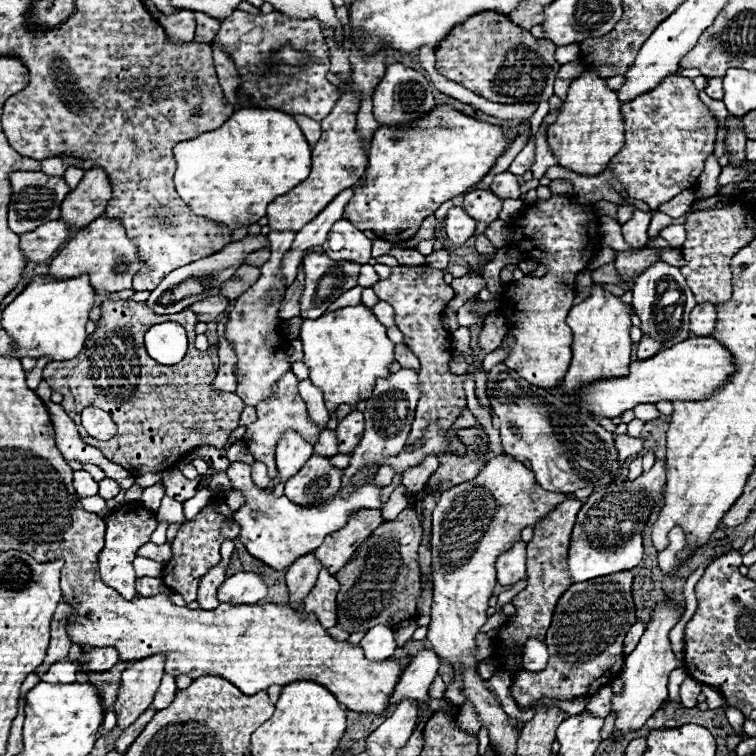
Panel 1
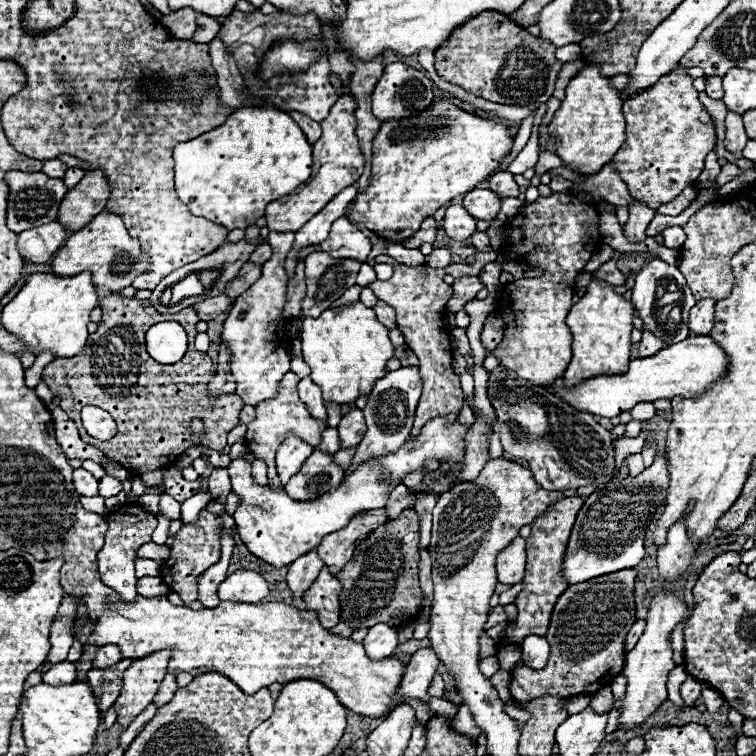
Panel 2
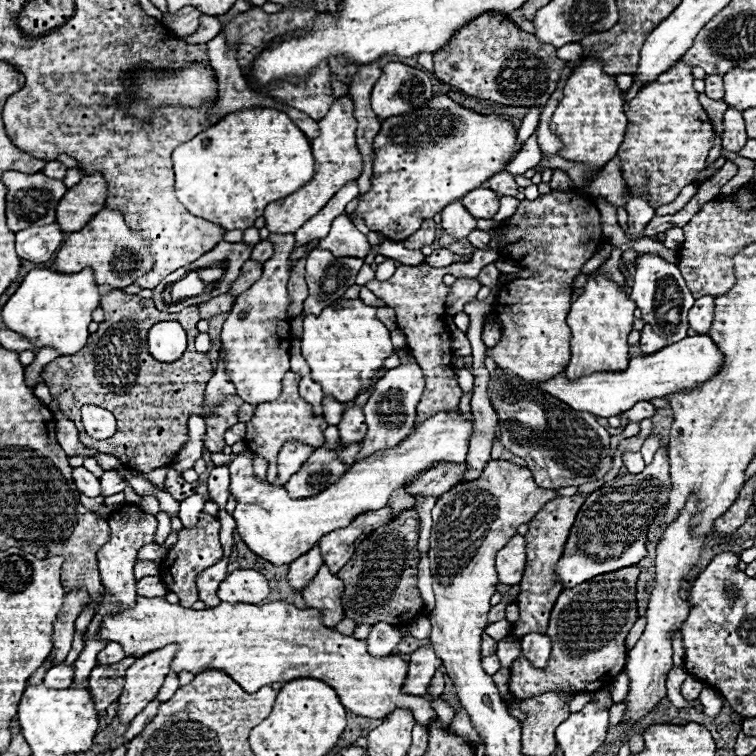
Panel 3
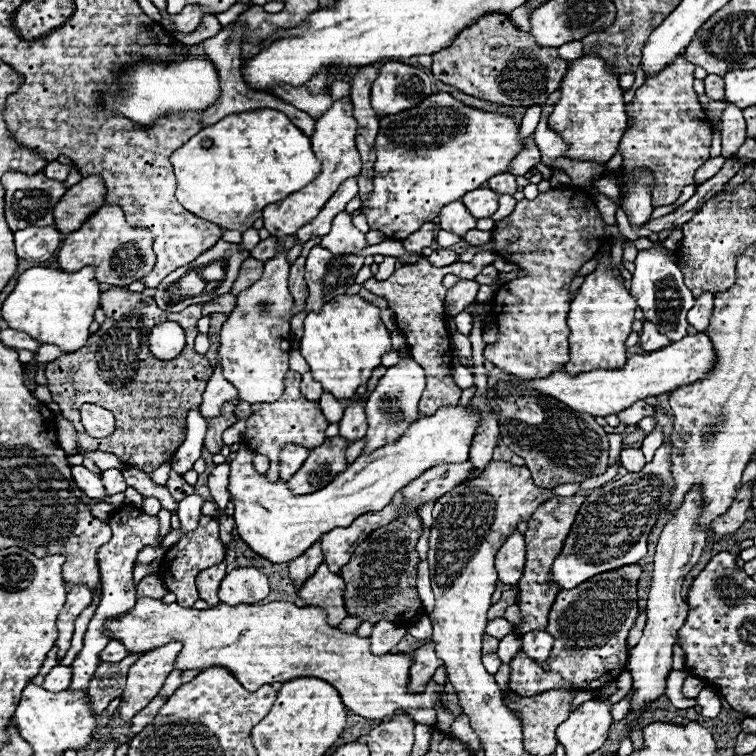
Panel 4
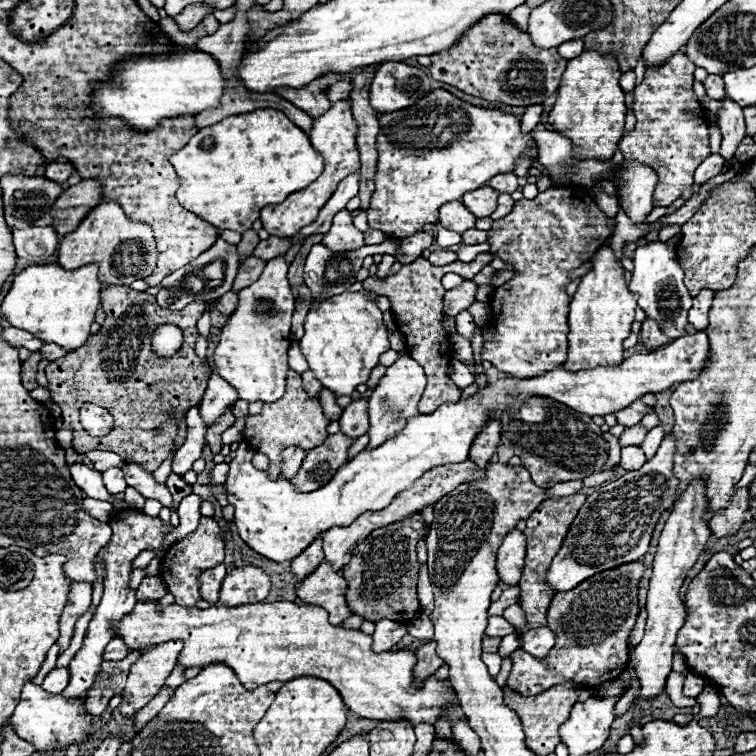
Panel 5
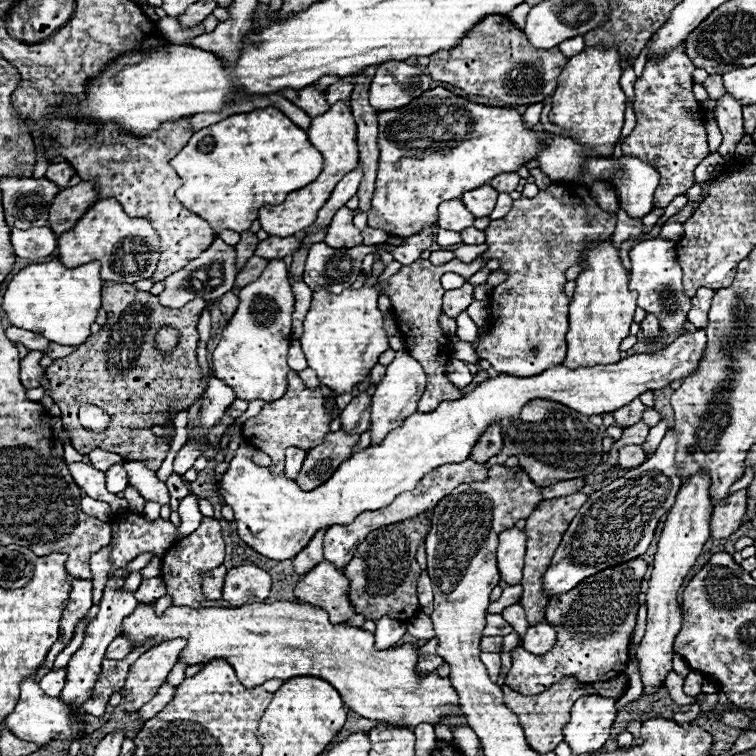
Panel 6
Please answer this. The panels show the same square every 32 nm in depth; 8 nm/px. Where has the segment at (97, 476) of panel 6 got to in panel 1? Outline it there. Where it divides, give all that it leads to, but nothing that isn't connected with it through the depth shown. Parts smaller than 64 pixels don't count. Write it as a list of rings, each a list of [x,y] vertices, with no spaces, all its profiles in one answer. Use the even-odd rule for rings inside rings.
[[[78,470],[78,472],[74,472],[74,490],[76,490],[78,498],[96,496],[98,482],[94,482],[94,478],[86,470]]]

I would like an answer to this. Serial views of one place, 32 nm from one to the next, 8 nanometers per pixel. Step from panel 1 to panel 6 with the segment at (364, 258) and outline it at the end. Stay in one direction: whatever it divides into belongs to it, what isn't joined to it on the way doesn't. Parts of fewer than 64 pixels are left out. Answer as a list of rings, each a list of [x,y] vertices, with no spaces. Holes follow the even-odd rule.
[[[340,208],[326,232],[326,238],[324,242],[330,246],[330,248],[354,248],[354,246],[360,246],[362,244],[362,234],[360,230],[352,224],[352,218],[354,218],[354,210],[350,208]]]

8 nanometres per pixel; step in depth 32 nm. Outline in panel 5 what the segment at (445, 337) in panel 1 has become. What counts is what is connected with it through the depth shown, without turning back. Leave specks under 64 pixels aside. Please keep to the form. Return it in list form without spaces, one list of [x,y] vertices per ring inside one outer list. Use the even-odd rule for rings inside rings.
[[[490,252],[478,254],[470,264],[464,264],[464,262],[456,260],[456,262],[446,264],[446,266],[432,266],[426,258],[418,258],[416,262],[402,266],[396,274],[388,276],[386,280],[370,276],[363,282],[364,289],[374,290],[378,296],[386,296],[390,300],[390,310],[394,312],[398,328],[404,334],[404,340],[406,340],[410,356],[426,370],[428,386],[426,386],[424,394],[422,394],[422,400],[418,402],[420,414],[432,414],[440,404],[460,400],[460,388],[448,378],[450,342],[448,342],[446,330],[442,328],[442,316],[444,316],[442,300],[444,300],[446,290],[440,284],[440,280],[448,272],[456,272],[462,278],[474,278],[492,260],[494,260],[494,256]],[[438,314],[440,314],[440,320],[438,320]]]

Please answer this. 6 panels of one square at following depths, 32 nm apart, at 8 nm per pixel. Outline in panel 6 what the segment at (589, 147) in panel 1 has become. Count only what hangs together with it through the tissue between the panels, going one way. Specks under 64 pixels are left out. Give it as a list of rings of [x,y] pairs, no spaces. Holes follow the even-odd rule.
[[[584,48],[580,54],[572,56],[560,74],[558,88],[554,92],[554,104],[550,110],[550,122],[564,128],[572,140],[582,144],[592,158],[610,158],[614,152],[616,142],[620,140],[622,126],[624,126],[624,112],[626,112],[626,94],[622,92],[618,80],[620,80],[622,68],[620,68],[620,58],[616,48],[602,50],[602,48]]]

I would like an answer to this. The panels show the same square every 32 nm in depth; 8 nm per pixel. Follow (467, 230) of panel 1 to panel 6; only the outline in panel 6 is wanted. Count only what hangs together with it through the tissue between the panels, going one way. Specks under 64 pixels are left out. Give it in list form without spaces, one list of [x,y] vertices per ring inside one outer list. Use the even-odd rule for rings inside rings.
[[[448,200],[440,204],[438,208],[438,226],[452,230],[452,232],[462,232],[462,228],[470,228],[474,224],[474,216],[466,210],[462,200]]]

